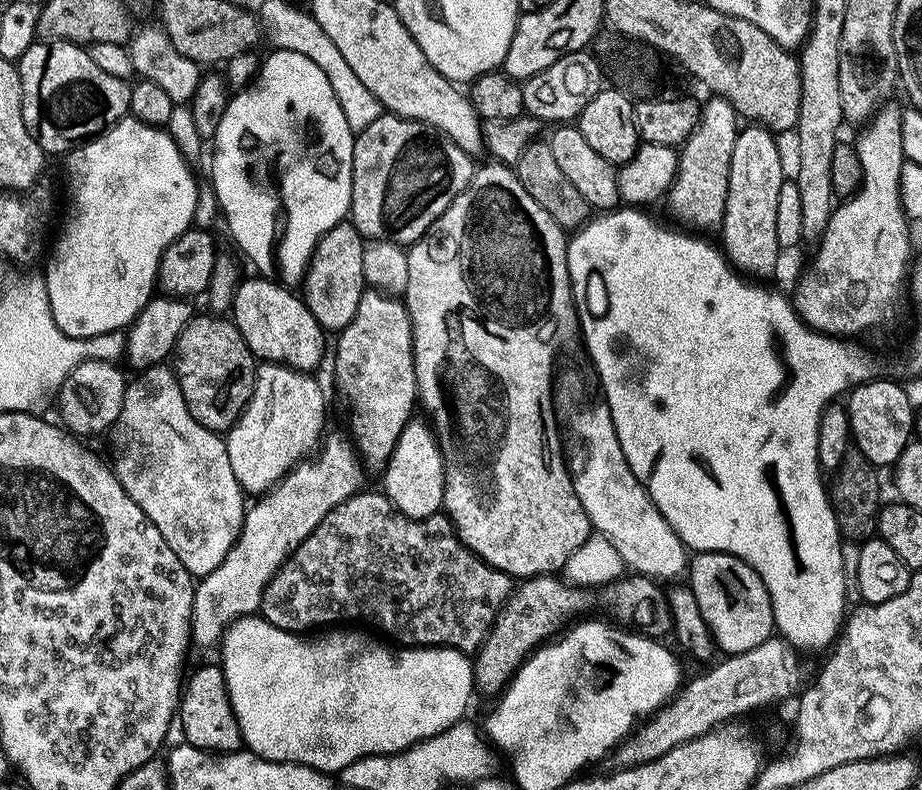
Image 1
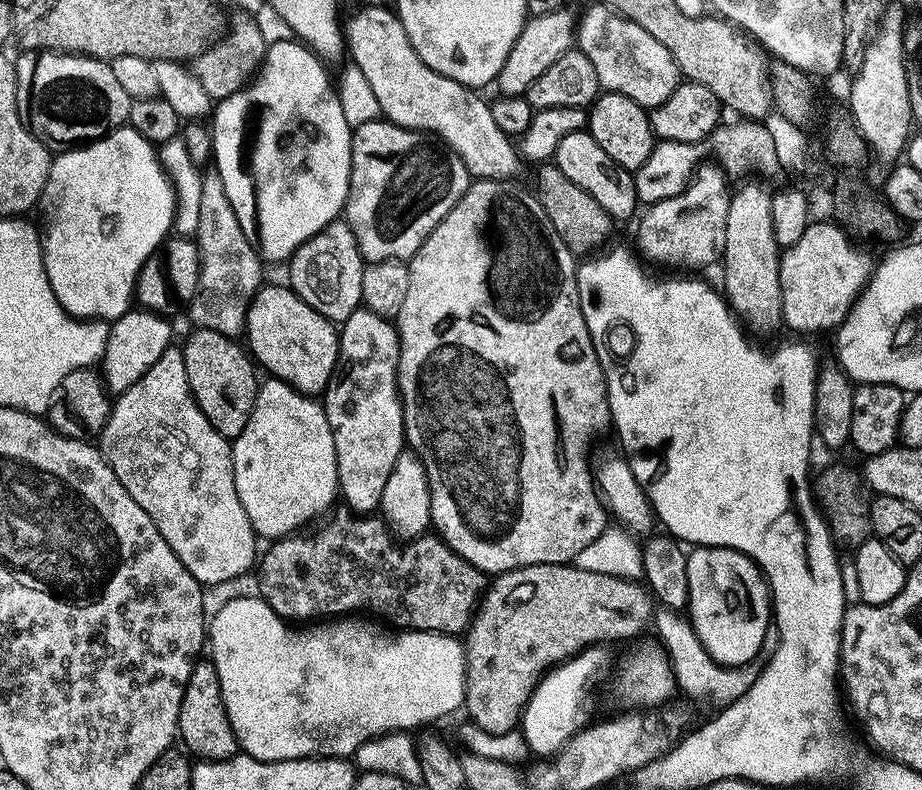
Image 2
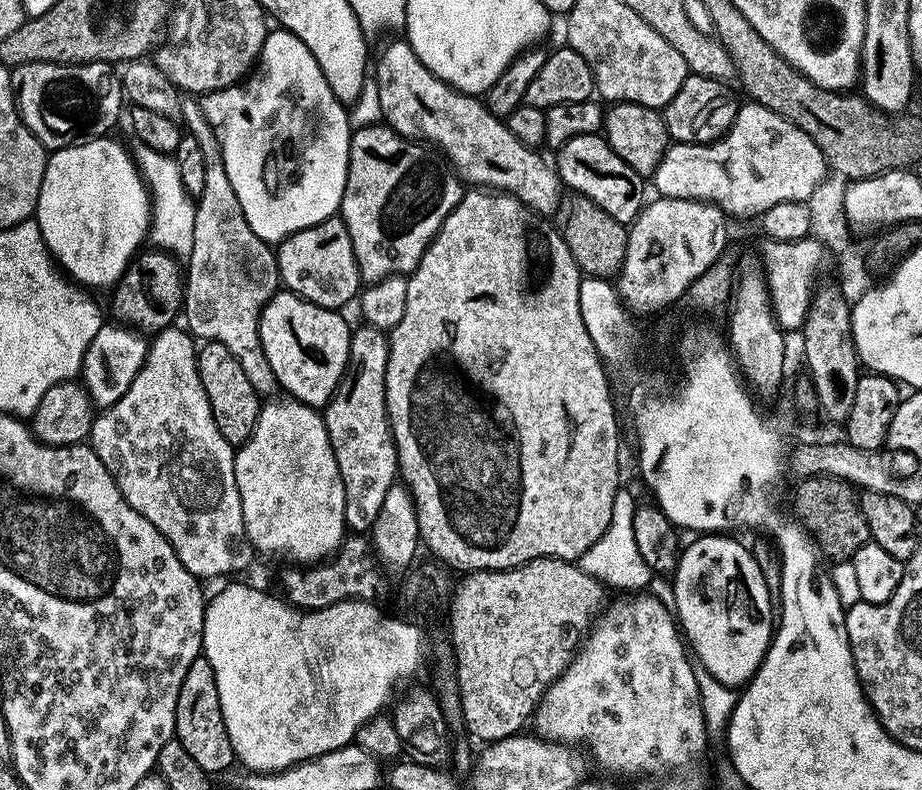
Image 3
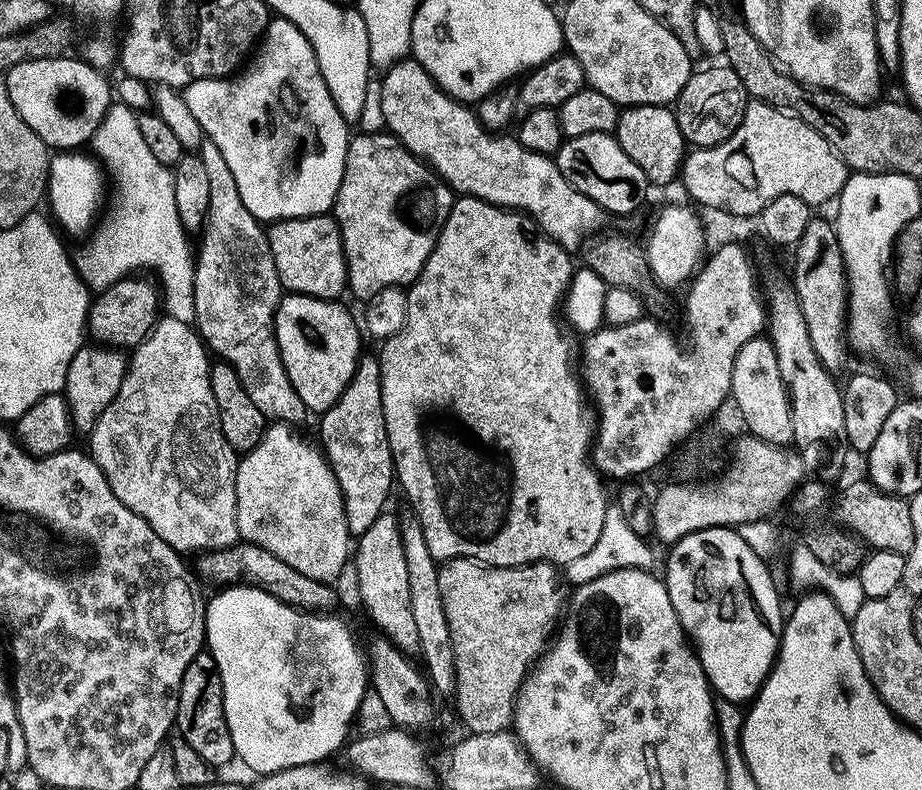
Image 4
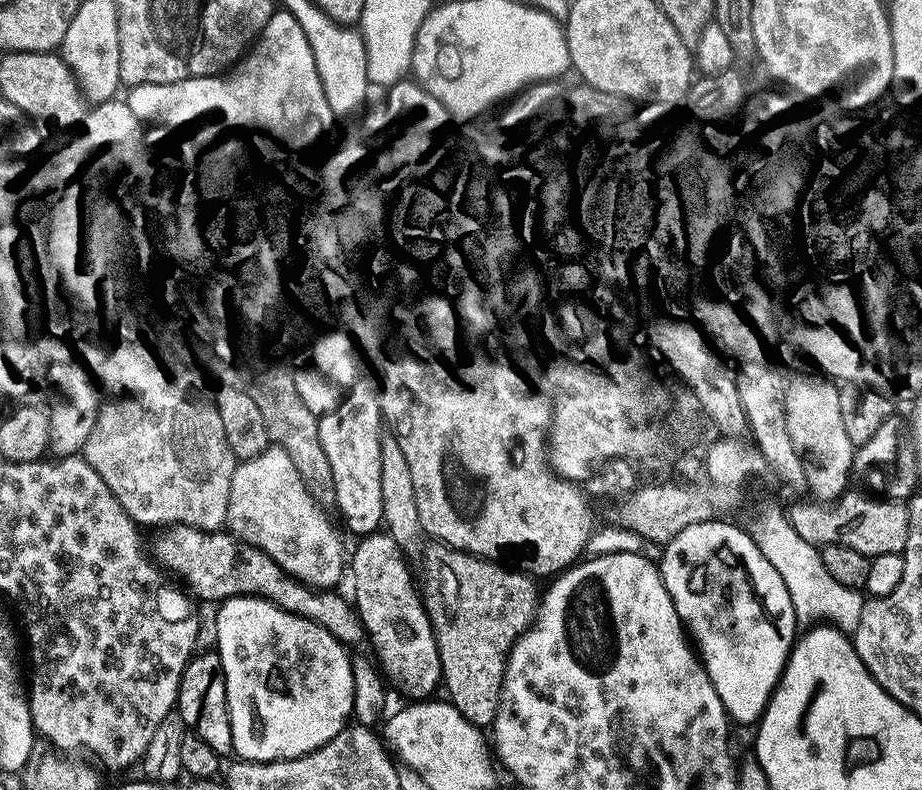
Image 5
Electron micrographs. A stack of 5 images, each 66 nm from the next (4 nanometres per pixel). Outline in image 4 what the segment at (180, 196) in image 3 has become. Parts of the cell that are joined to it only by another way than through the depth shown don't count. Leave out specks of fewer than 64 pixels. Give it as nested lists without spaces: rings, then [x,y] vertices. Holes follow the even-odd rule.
[[[119,102],[113,103],[106,114],[101,128],[91,140],[90,148],[106,169],[111,183],[112,180],[116,183],[116,201],[108,217],[95,225],[87,241],[89,244],[74,256],[75,268],[81,279],[93,293],[101,294],[133,274],[157,272],[160,275],[158,284],[162,289],[163,311],[171,319],[195,325],[196,262],[193,245],[192,248],[188,245],[189,233],[178,214],[173,169],[162,166],[162,162],[154,158],[142,138],[137,113]]]

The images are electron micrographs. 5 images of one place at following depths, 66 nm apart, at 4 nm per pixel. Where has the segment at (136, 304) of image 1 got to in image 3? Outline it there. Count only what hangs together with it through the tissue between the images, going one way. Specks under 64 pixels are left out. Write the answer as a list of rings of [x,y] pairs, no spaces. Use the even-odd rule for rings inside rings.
[[[91,139],[53,151],[48,158],[46,178],[42,178],[42,194],[34,217],[55,263],[84,290],[115,289],[145,247],[144,240],[146,244],[150,232],[150,189],[140,174],[133,153],[112,139]]]

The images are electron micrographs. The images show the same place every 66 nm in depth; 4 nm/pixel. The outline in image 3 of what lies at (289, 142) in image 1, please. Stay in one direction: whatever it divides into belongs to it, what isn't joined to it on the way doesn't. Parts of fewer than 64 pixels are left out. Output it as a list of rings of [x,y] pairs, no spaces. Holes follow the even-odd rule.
[[[269,31],[268,41],[250,78],[221,92],[209,92],[202,100],[204,113],[222,146],[226,174],[242,202],[250,230],[271,246],[279,246],[294,234],[324,224],[340,212],[346,194],[350,146],[354,131],[350,112],[330,90],[322,66],[310,54],[306,42],[292,32]]]

